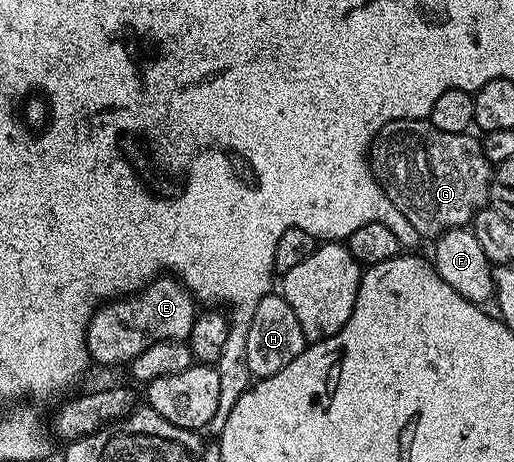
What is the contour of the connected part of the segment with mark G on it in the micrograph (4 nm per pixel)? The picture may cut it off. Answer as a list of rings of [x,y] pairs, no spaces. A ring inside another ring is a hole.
[[[399,118],[376,133],[370,147],[372,174],[394,204],[397,215],[412,223],[421,236],[439,236],[446,230],[467,227],[473,216],[485,209],[494,166],[486,160],[481,139],[472,137],[471,133],[438,132],[431,121],[422,118]]]

